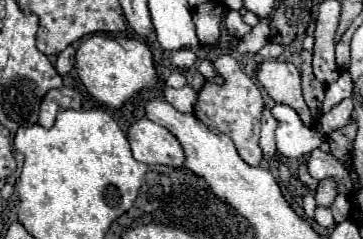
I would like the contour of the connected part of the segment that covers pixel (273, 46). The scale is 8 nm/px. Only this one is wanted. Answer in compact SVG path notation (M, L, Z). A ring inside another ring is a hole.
M269 41L261 51L259 51L259 55L263 57L263 59L275 59L275 57L279 57L283 53L283 47L279 45L279 43L273 43L273 41Z

